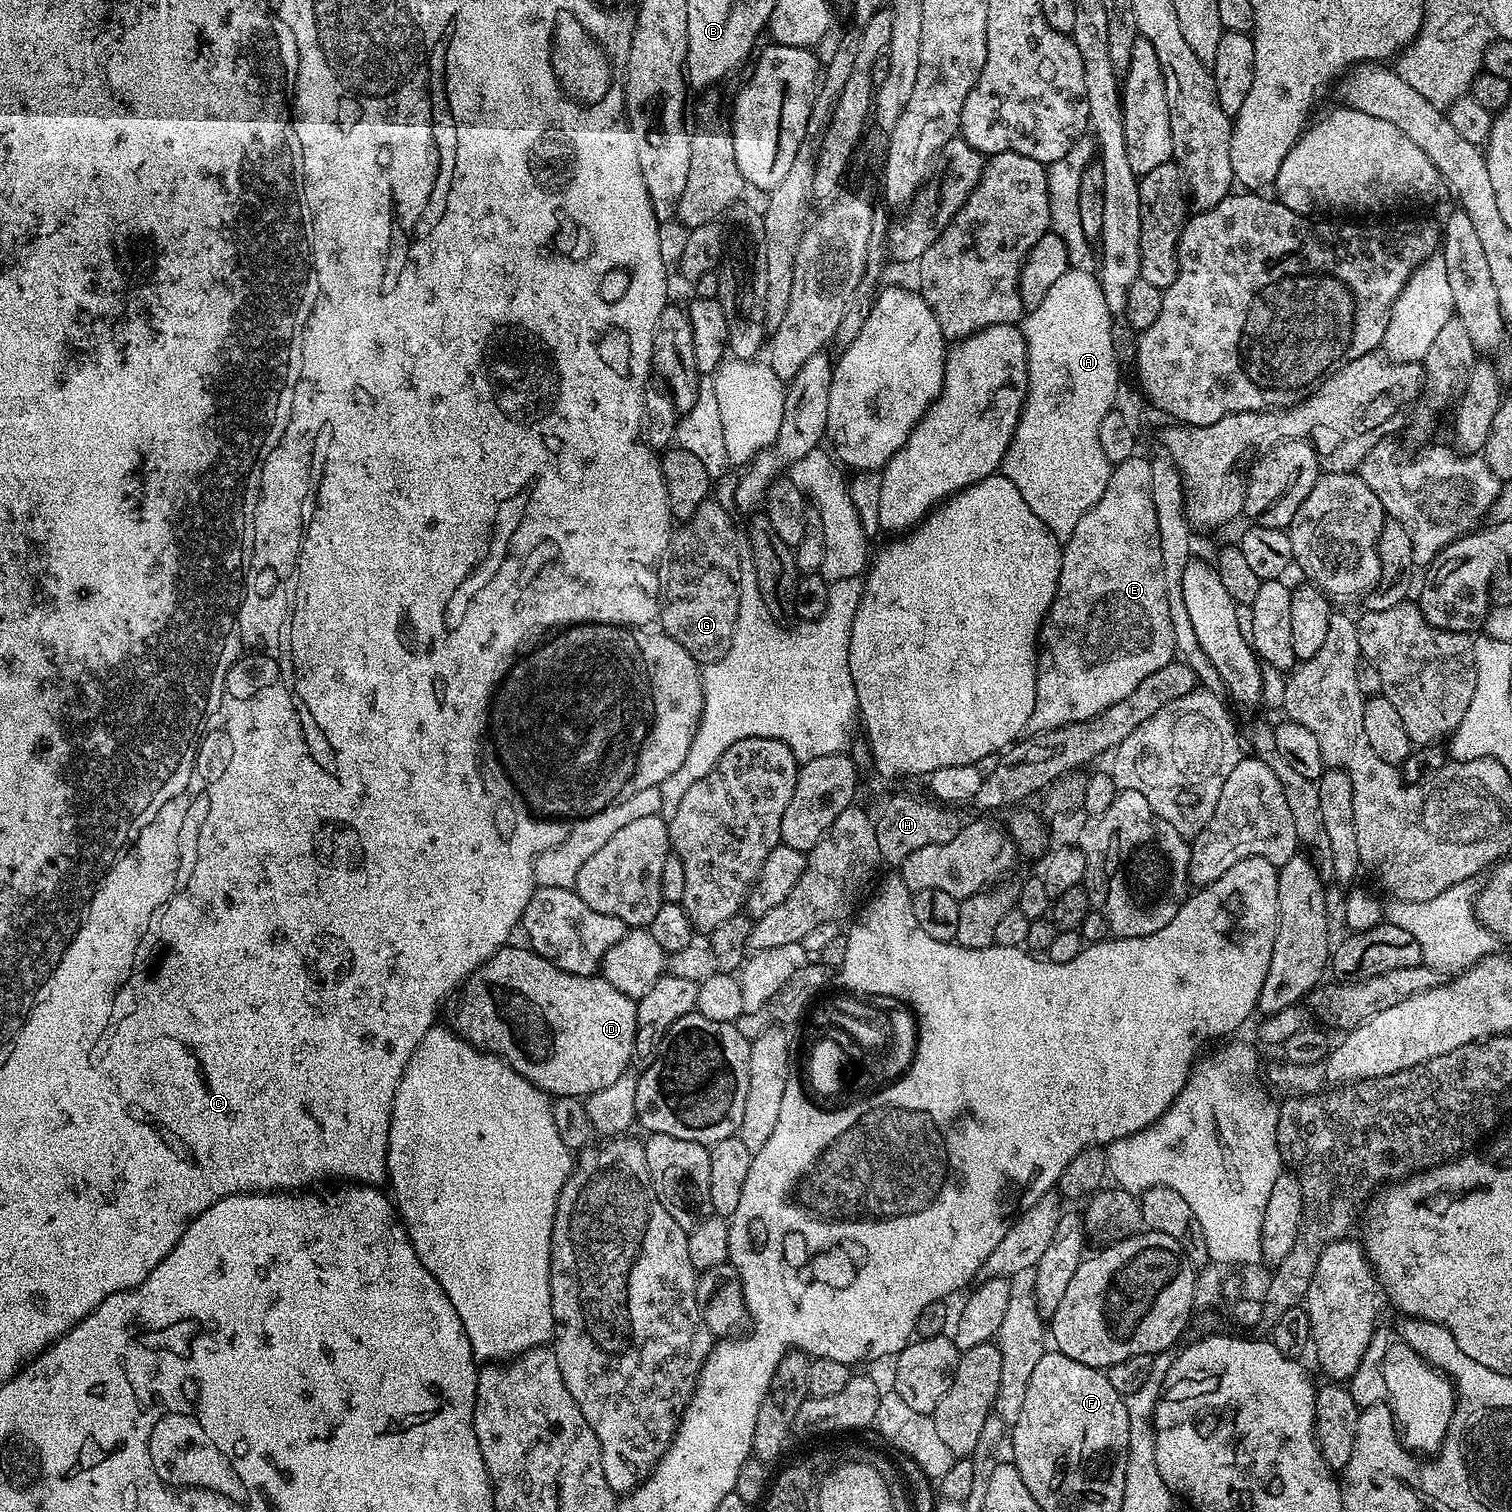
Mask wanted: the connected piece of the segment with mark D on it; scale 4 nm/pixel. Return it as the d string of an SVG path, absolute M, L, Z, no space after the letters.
M505 946L499 948L495 954L488 959L474 974L470 974L459 989L458 997L460 1001L456 1004L456 1024L454 1031L456 1035L468 1041L482 1052L491 1052L493 1056L498 1056L513 1068L522 1078L526 1078L535 1088L541 1088L543 1092L548 1093L549 1097L558 1096L578 1096L587 1098L592 1096L598 1090L606 1090L608 1080L600 1080L600 1068L605 1072L605 1077L617 1080L622 1078L629 1071L632 1064L632 1054L636 1051L636 1006L637 1001L631 1000L622 990L614 990L610 982L604 980L603 975L594 976L575 976L569 972L564 972L558 966L554 966L546 958L542 958L537 952L533 952L531 947L512 948Z

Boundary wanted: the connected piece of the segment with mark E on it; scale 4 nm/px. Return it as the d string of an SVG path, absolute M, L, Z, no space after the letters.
M1137 454L1137 455L1134 455L1134 456L1131 456L1131 457L1130 457L1130 458L1126 458L1126 462L1122 462L1122 463L1121 463L1121 464L1117 464L1117 465L1115 465L1115 467L1113 467L1113 470L1112 470L1112 473L1111 473L1111 474L1110 474L1110 482L1106 482L1106 490L1105 490L1105 491L1104 491L1104 493L1103 493L1103 494L1102 494L1102 498L1098 498L1098 502L1094 502L1094 506L1093 506L1093 507L1092 507L1092 508L1091 508L1091 509L1090 509L1090 510L1086 510L1086 514L1082 514L1082 518L1081 518L1081 519L1080 519L1080 521L1079 521L1079 522L1078 522L1078 526L1074 526L1074 534L1070 534L1070 538L1069 538L1069 539L1068 539L1068 540L1066 540L1066 541L1063 541L1063 544L1062 544L1062 551L1061 551L1061 553L1060 553L1060 573L1059 573L1059 574L1058 574L1058 586L1057 586L1057 587L1056 587L1056 597L1054 597L1054 598L1053 598L1053 599L1052 599L1052 605L1051 605L1051 606L1050 606L1050 610L1049 610L1049 611L1048 611L1048 613L1046 613L1046 615L1044 615L1044 623L1043 623L1043 624L1041 624L1041 625L1040 625L1040 635L1039 635L1039 637L1038 637L1038 655L1037 655L1037 657L1036 657L1036 689L1035 689L1035 690L1034 690L1034 714L1030 714L1030 722L1029 722L1029 723L1028 723L1028 728L1029 728L1029 729L1031 729L1031 731L1032 731L1032 732L1033 732L1033 733L1040 733L1040 732L1046 732L1046 731L1052 731L1052 730L1054 730L1054 729L1055 729L1055 728L1058 728L1058 727L1064 727L1064 726L1066 726L1066 725L1067 725L1067 724L1070 724L1070 723L1080 723L1080 722L1082 722L1082 721L1083 721L1083 720L1089 720L1089 719L1090 719L1090 718L1094 718L1094 717L1095 717L1095 716L1097 716L1097 715L1098 715L1098 714L1102 714L1102 710L1106 710L1106 709L1107 709L1107 708L1109 708L1109 707L1110 707L1110 706L1114 706L1114 702L1122 702L1122 698L1126 698L1126 694L1130 694L1130 693L1132 693L1132 691L1133 691L1133 690L1134 690L1134 689L1135 689L1135 688L1136 688L1136 687L1138 687L1138 682L1142 682L1142 681L1144 681L1144 679L1145 679L1145 678L1146 678L1146 677L1148 677L1148 675L1149 675L1149 674L1154 674L1154 670L1162 670L1162 666L1166 666L1166 665L1167 665L1167 664L1168 664L1168 663L1170 663L1170 661L1171 661L1171 660L1172 660L1172 659L1174 659L1174 657L1175 657L1175 656L1176 656L1176 647L1175 647L1175 646L1174 646L1174 626L1170 626L1170 606L1166 606L1166 578L1165 578L1165 577L1164 577L1164 575L1163 575L1163 574L1162 574L1162 546L1161 546L1161 545L1160 545L1160 543L1159 543L1159 542L1158 542L1158 514L1154 514L1154 498L1153 498L1153 497L1152 497L1152 460L1151 460L1151 459L1148 459L1148 458L1146 458L1146 460L1143 460L1143 458L1142 458L1142 456L1143 456L1143 455L1140 455L1140 454Z

